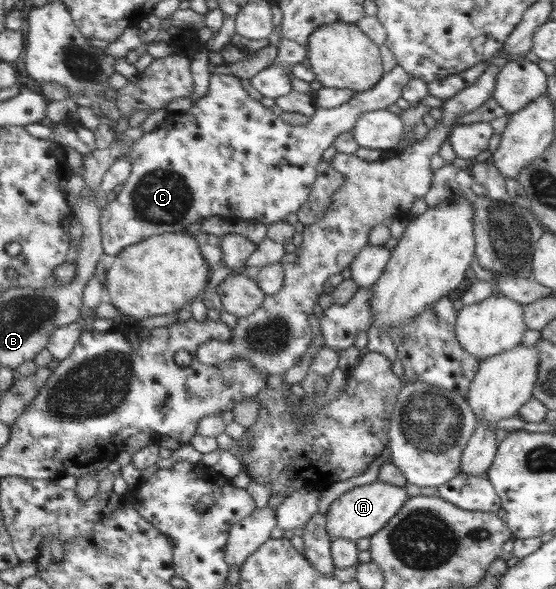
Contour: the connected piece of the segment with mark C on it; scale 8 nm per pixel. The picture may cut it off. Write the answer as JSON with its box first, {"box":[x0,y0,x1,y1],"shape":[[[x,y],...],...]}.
{"box":[102,66,410,255],"shape":[[[399,66],[383,72],[372,88],[355,92],[345,103],[336,108],[315,106],[313,115],[304,124],[289,125],[279,115],[275,117],[269,108],[259,103],[241,86],[237,76],[212,74],[207,93],[193,102],[193,106],[178,115],[167,117],[161,129],[143,135],[133,143],[128,160],[134,167],[123,189],[114,201],[110,201],[102,215],[102,244],[104,253],[119,255],[125,248],[140,244],[149,237],[164,233],[179,233],[191,223],[203,222],[219,216],[239,220],[255,220],[264,226],[283,220],[285,215],[295,213],[311,195],[316,167],[321,153],[334,142],[335,137],[351,131],[354,121],[366,111],[388,109],[400,97],[401,88],[410,75]]]}

